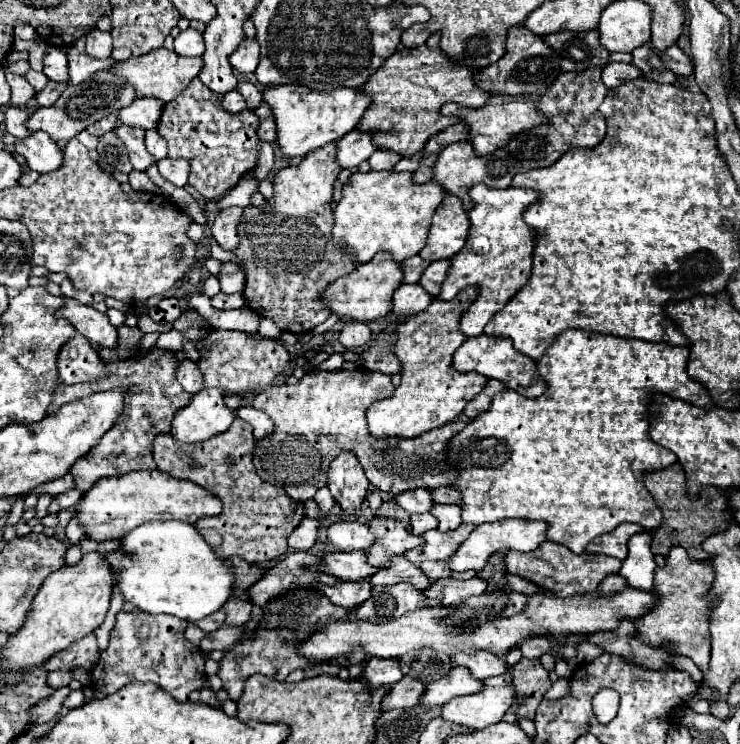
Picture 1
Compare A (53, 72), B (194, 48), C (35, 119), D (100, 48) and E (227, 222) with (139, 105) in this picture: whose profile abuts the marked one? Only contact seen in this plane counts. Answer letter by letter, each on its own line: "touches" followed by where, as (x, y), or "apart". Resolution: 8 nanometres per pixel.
A: apart
B: apart
C: touches (125, 106)
D: apart
E: apart

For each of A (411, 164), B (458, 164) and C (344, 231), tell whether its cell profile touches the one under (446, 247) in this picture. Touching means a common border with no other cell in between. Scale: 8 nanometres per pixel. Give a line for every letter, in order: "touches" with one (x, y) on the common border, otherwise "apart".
A: apart
B: touches (460, 200)
C: touches (430, 223)

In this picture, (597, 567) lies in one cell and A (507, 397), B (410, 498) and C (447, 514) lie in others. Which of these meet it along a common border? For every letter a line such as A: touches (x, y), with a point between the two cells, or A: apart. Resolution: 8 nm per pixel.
A: touches (565, 546)
B: apart
C: apart

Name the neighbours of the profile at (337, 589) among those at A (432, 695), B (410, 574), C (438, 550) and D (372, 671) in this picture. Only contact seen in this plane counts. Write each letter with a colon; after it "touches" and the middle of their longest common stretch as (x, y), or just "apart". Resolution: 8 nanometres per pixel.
A: apart
B: touches (370, 583)
C: apart
D: apart

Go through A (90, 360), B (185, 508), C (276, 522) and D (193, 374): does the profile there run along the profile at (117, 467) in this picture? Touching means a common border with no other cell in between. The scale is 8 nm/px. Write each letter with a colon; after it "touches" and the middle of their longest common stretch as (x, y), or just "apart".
A: touches (88, 381)
B: touches (120, 475)
C: touches (151, 447)
D: touches (179, 382)

